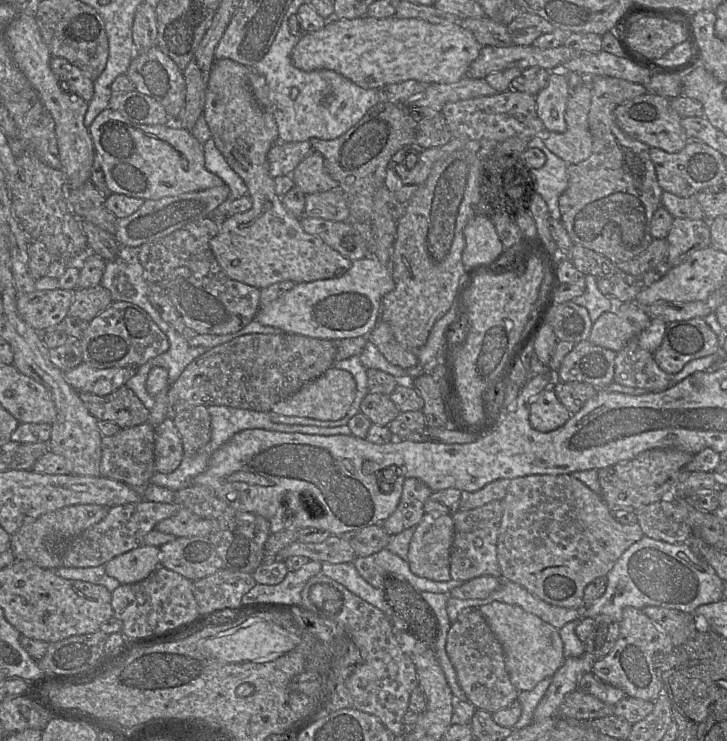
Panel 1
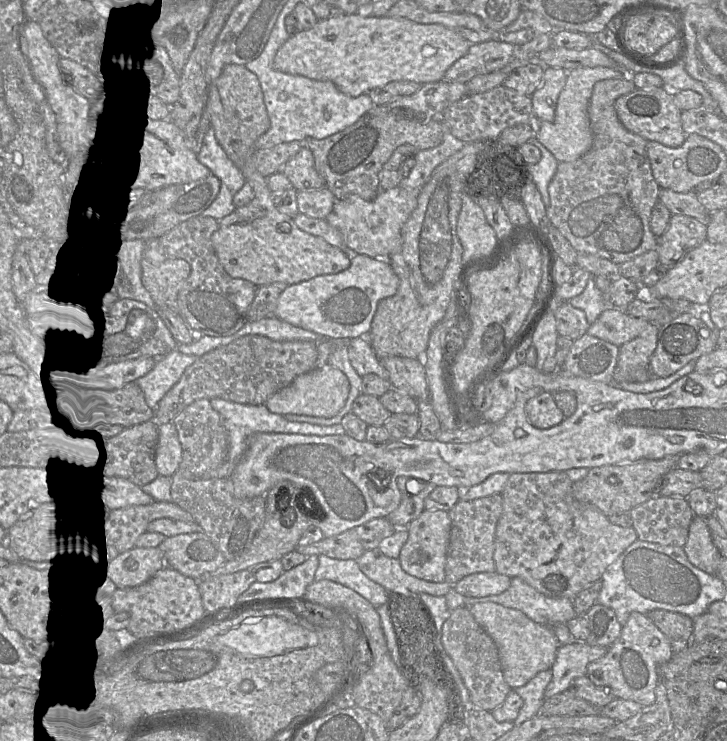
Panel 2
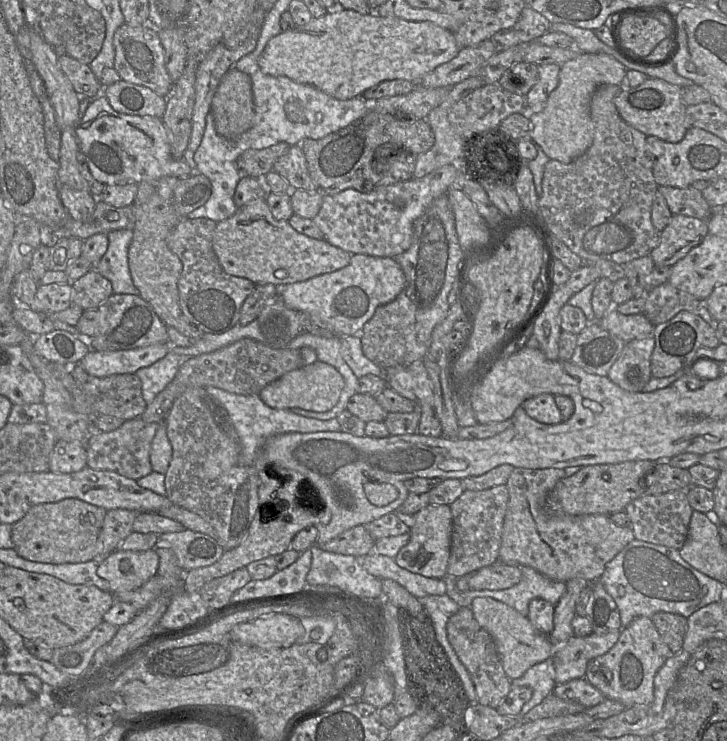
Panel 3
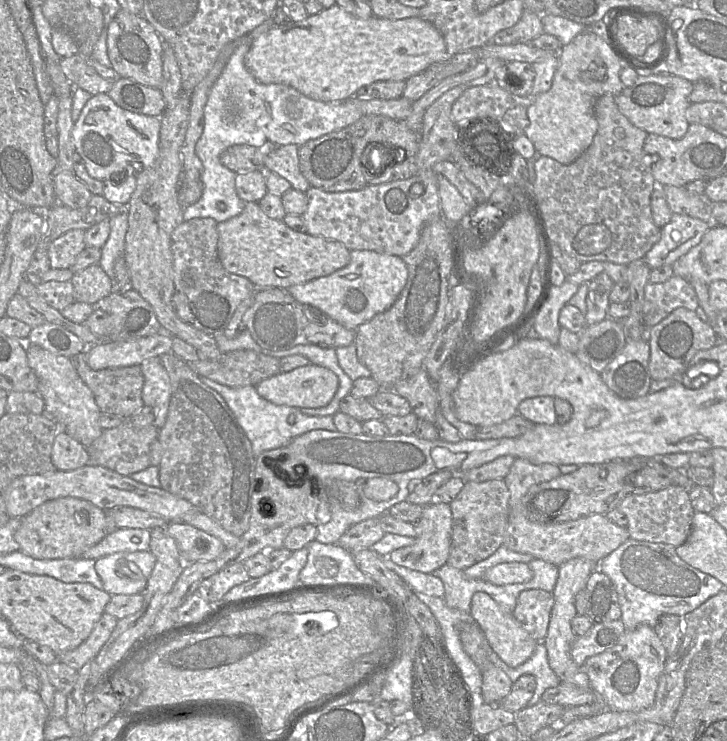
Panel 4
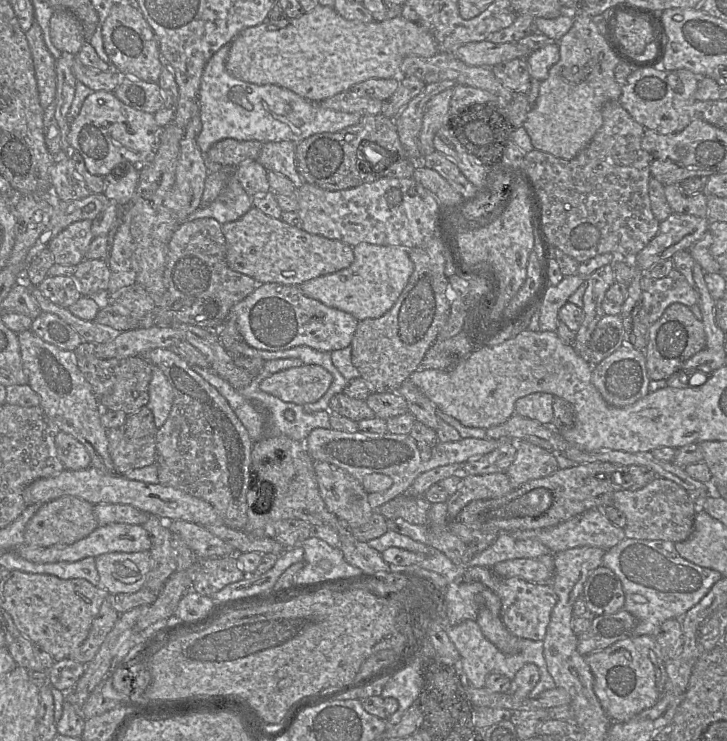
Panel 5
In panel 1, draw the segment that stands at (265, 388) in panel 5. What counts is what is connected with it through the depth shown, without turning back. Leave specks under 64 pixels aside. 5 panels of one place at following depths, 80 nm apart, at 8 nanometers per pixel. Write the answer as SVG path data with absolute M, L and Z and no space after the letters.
M330 367L318 378L308 382L296 393L283 399L271 408L271 412L284 416L307 417L322 421L343 418L349 411L356 396L356 382L346 370Z

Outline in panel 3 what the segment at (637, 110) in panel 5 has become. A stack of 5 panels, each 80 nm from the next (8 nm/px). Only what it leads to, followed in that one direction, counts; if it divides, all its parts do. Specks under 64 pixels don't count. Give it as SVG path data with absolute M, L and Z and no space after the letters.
M648 78L637 87L622 87L614 98L614 104L620 117L646 136L655 136L666 142L678 143L688 131L685 119L687 106L682 101L681 89L682 87L664 80Z

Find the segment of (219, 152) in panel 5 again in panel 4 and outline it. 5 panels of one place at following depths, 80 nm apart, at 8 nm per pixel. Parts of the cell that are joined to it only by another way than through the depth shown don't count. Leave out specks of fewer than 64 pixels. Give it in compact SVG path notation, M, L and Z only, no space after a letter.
M266 142L259 147L233 145L220 155L220 161L225 167L237 174L255 170L265 171L265 159L277 147L272 142Z

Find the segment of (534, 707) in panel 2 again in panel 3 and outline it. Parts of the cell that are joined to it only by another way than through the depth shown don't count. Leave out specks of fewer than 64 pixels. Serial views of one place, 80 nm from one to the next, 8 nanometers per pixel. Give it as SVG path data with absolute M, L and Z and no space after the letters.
M553 658L537 663L530 667L521 677L510 679L513 686L526 686L532 690L530 700L524 704L517 717L521 718L544 698L553 692L556 686Z

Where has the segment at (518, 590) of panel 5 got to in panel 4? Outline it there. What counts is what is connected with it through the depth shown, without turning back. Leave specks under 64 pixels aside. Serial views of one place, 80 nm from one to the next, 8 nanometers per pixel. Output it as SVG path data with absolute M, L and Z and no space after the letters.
M542 589L522 591L512 612L513 617L536 641L546 637L554 596Z

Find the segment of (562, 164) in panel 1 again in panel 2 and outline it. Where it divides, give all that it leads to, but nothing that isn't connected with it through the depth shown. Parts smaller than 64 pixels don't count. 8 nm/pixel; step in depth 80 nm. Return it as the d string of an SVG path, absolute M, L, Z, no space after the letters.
M535 137L527 142L536 146L541 153L540 161L536 164L527 164L526 168L547 208L550 204L548 186L555 175L559 162Z

